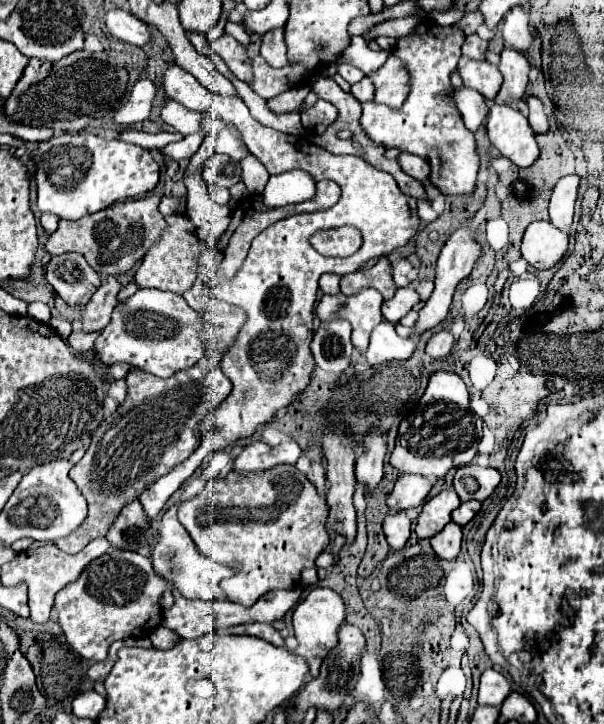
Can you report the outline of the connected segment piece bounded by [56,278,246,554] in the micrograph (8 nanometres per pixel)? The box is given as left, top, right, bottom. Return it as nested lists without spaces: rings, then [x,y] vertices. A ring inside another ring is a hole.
[[[200,278],[190,290],[184,292],[184,298],[206,318],[206,328],[202,330],[206,354],[200,362],[178,370],[170,378],[158,378],[138,368],[128,372],[128,396],[124,404],[110,418],[106,418],[102,426],[98,426],[84,458],[70,470],[70,478],[88,502],[88,518],[74,534],[56,540],[64,552],[76,554],[90,540],[104,538],[122,506],[136,500],[158,478],[184,462],[202,442],[202,428],[198,428],[198,424],[210,414],[210,410],[222,404],[232,390],[232,382],[222,372],[220,362],[234,344],[240,326],[246,322],[246,312],[238,306],[216,300],[210,294],[208,282],[202,282]]]

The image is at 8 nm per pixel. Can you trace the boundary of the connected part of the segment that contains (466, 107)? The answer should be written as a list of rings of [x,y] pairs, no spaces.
[[[454,88],[446,94],[446,98],[456,106],[456,110],[460,112],[464,124],[468,130],[476,130],[484,116],[488,114],[488,106],[486,106],[486,100],[480,92],[472,90],[472,88]]]

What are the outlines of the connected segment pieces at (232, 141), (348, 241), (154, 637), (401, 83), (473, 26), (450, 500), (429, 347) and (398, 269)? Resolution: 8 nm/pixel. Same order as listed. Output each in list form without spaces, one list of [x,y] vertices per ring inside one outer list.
[[[228,124],[226,128],[218,130],[216,152],[230,154],[230,158],[234,158],[234,160],[242,160],[242,158],[250,156],[250,150],[246,148],[246,144],[244,144],[244,140],[234,124]]]
[[[342,226],[334,230],[324,230],[322,234],[314,234],[312,246],[322,256],[350,256],[362,244],[360,232],[352,226]]]
[[[158,628],[158,630],[153,630],[149,638],[156,648],[172,648],[172,644],[176,646],[176,642],[182,640],[182,638],[180,638],[174,630],[170,630],[170,628]]]
[[[390,54],[384,66],[372,72],[368,78],[374,82],[376,88],[374,94],[376,104],[384,104],[394,110],[402,106],[402,102],[406,100],[408,86],[406,86],[406,68],[402,66],[402,62],[398,62],[398,58]]]
[[[476,10],[476,12],[466,12],[456,24],[452,24],[452,28],[462,28],[462,32],[470,36],[478,30],[480,24],[482,24],[482,14]]]
[[[446,488],[440,494],[436,494],[434,498],[430,498],[424,504],[418,524],[416,524],[418,538],[436,536],[450,522],[450,514],[452,514],[452,510],[456,510],[458,504],[460,504],[460,498],[454,492],[454,488]]]
[[[442,330],[442,332],[434,334],[434,336],[428,340],[428,344],[426,344],[426,354],[432,356],[434,360],[442,360],[442,358],[446,358],[446,356],[450,354],[452,342],[454,342],[452,334],[446,332],[446,330]]]
[[[396,260],[396,262],[392,262],[392,268],[394,268],[392,276],[394,276],[396,286],[398,286],[398,288],[400,288],[400,286],[410,286],[408,274],[412,272],[412,266],[410,266],[406,260]]]

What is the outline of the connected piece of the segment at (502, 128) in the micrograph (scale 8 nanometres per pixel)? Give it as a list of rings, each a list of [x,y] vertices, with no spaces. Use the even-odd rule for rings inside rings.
[[[492,104],[486,130],[490,142],[502,152],[502,156],[510,158],[520,168],[530,166],[540,156],[528,118],[512,106]]]

